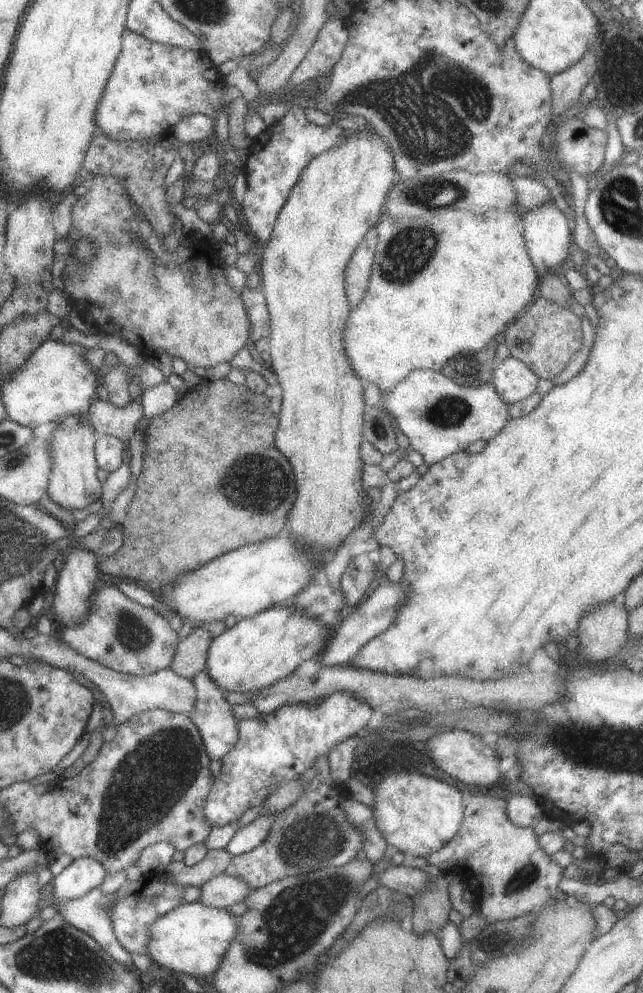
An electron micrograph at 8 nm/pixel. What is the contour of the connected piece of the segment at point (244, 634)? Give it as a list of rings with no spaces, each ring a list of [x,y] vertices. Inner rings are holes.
[[[273,605],[253,616],[237,619],[231,628],[211,639],[203,669],[223,696],[255,692],[290,675],[303,660],[313,659],[324,648],[325,626],[293,606]]]

